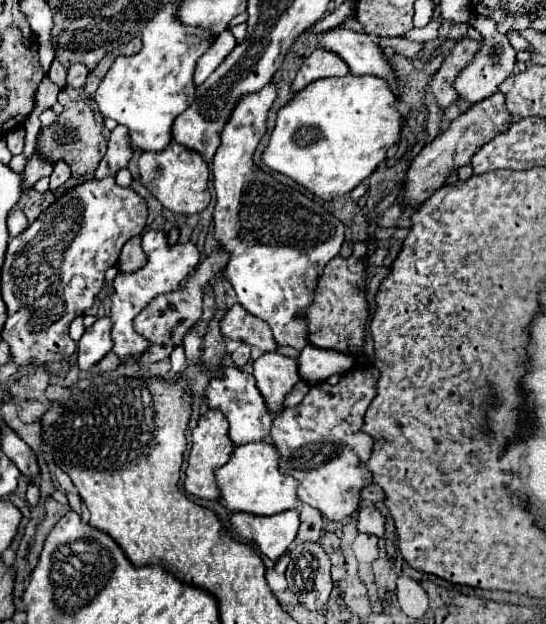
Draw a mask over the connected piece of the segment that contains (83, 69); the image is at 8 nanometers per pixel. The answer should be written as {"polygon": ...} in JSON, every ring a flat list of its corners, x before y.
{"polygon":[[73,64,69,70,67,70,67,86,71,88,81,88,81,84,85,84,85,78,87,78,89,70,85,64]]}

